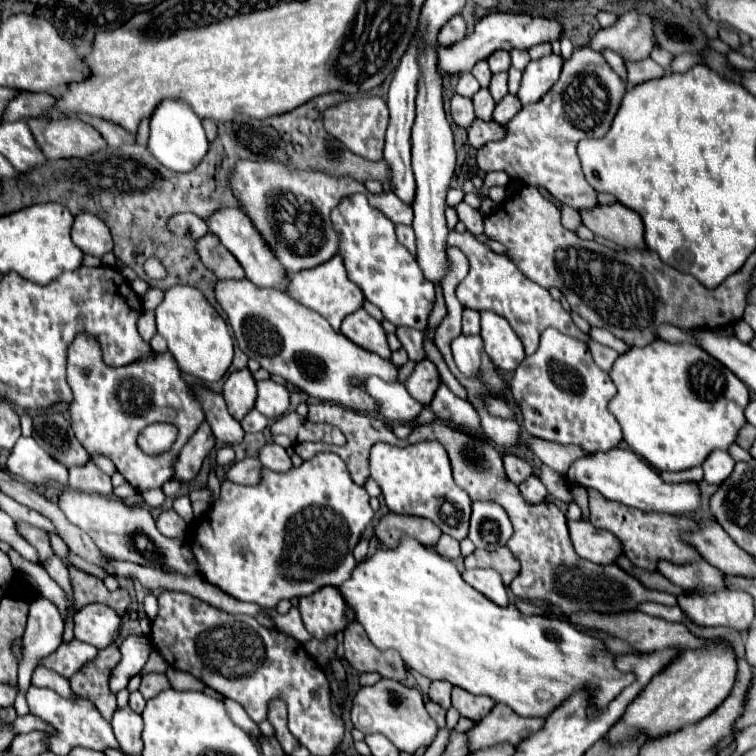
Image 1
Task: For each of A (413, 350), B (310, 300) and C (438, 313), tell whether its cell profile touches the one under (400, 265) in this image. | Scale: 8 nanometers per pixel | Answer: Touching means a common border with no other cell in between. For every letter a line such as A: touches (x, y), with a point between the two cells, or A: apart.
A: touches (411, 327)
B: touches (348, 276)
C: touches (432, 306)

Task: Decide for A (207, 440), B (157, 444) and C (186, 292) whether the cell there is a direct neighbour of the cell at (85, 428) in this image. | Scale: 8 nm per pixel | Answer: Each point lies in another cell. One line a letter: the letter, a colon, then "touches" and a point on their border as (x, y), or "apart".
A: touches (183, 447)
B: touches (153, 423)
C: touches (175, 360)

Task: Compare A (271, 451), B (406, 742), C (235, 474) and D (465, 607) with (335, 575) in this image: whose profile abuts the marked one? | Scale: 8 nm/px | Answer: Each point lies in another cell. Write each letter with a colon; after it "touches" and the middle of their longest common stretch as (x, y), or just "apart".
A: touches (277, 471)
B: apart
C: touches (246, 484)
D: touches (350, 575)

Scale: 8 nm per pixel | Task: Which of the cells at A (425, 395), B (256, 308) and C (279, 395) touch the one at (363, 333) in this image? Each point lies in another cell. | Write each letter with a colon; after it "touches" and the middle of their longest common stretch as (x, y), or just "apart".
A: apart
B: touches (362, 347)
C: apart

